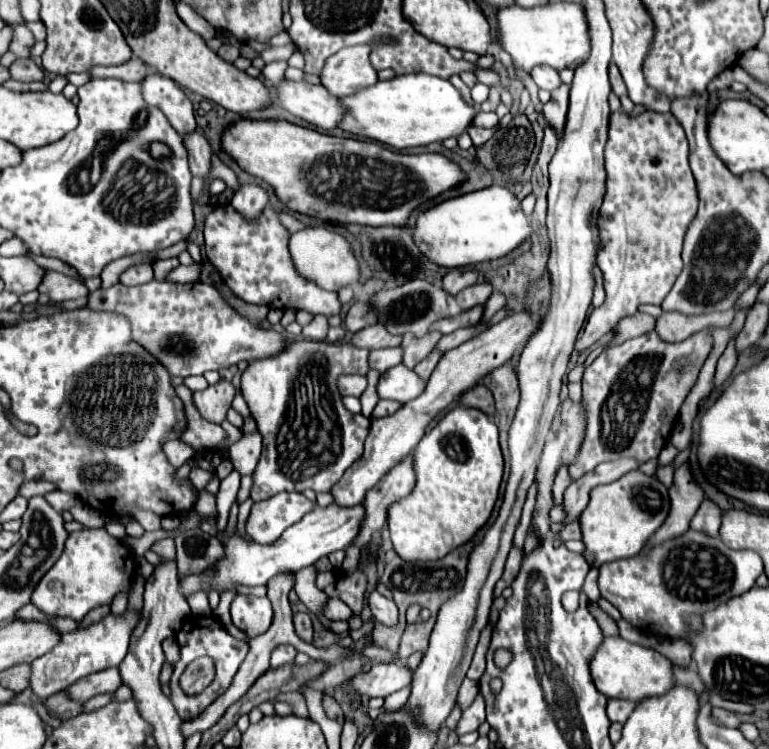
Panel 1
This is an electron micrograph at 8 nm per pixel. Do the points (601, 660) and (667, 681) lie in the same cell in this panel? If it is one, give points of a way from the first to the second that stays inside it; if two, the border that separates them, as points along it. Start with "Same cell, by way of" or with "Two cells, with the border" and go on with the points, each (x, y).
Same cell, by way of (615, 667), (658, 673)

